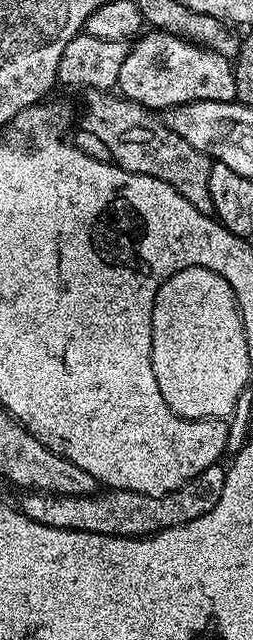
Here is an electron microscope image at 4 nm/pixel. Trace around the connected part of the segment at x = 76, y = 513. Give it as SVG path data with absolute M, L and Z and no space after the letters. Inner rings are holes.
M216 464L205 472L193 476L181 488L161 496L145 496L141 492L104 489L94 494L65 496L47 494L44 490L29 490L20 493L17 509L37 524L52 526L58 530L84 530L94 534L116 534L118 538L146 538L165 528L184 526L197 516L205 516L217 500L221 500L221 488L225 488L226 469Z

